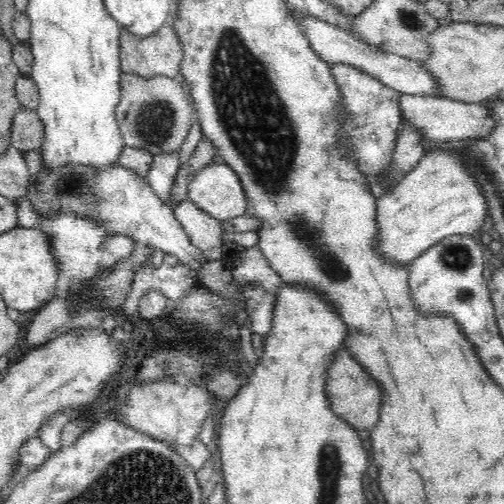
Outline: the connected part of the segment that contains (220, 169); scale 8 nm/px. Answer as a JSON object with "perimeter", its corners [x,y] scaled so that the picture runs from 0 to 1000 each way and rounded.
{"perimeter":[[[421,323],[383,345],[371,395],[433,437],[492,425],[492,403],[476,351],[448,325]]]}

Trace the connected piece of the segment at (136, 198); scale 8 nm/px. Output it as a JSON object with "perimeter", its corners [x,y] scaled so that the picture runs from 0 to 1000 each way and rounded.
{"perimeter":[[[236,323],[210,327],[206,333],[167,327],[131,327],[95,337],[83,333],[75,351],[60,351],[60,369],[50,387],[60,395],[65,413],[75,417],[79,431],[105,431],[119,419],[143,419],[171,435],[202,438],[222,466],[258,468],[288,488],[349,508],[357,530],[393,540],[415,520],[397,492],[381,482],[381,474],[347,431],[343,415],[310,389],[290,353],[278,353],[264,337],[246,333]]]}

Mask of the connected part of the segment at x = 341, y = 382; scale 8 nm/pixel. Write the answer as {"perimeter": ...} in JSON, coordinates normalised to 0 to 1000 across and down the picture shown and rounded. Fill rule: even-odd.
{"perimeter":[[[679,692],[663,698],[663,718],[655,722],[651,740],[647,740],[647,788],[651,788],[663,823],[683,831],[706,855],[738,855],[752,837],[758,772],[734,748],[734,742],[722,736],[718,724],[698,712],[690,696]]]}

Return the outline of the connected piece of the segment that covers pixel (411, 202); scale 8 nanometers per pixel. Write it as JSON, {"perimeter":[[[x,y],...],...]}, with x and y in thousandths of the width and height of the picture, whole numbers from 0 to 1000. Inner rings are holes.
{"perimeter":[[[921,280],[901,294],[849,302],[798,357],[746,393],[746,498],[774,522],[813,524],[867,480],[901,464],[935,466],[954,458],[968,429],[968,399],[925,331]]]}

